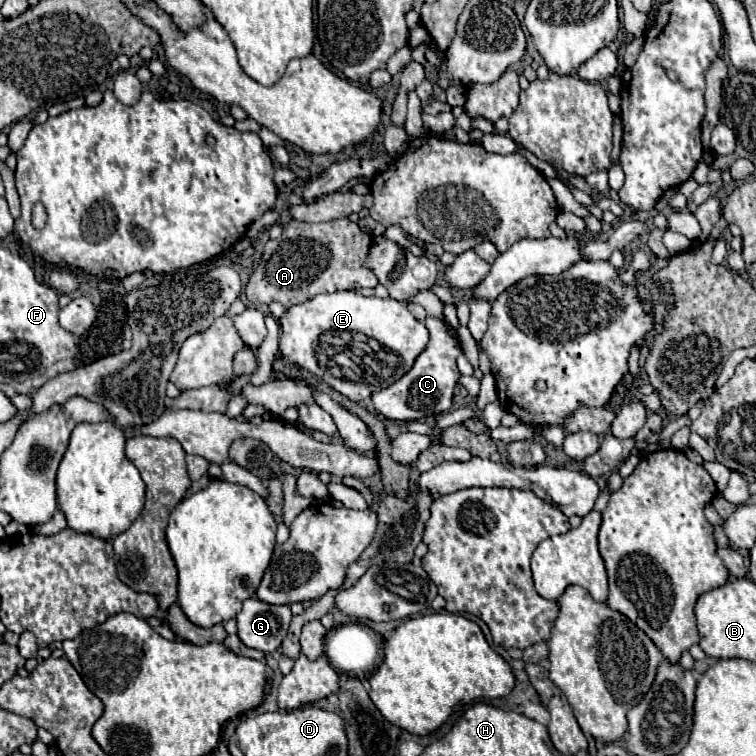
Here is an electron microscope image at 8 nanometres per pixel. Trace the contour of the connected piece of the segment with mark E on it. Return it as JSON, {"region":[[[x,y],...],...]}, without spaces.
{"region":[[[352,290],[318,294],[312,300],[290,306],[282,318],[278,320],[282,326],[280,336],[280,356],[294,366],[306,368],[314,376],[322,378],[336,392],[344,394],[354,402],[364,402],[374,392],[380,392],[402,378],[414,364],[416,356],[428,344],[428,330],[422,322],[418,322],[406,308],[406,304],[394,298],[378,298],[378,296],[360,296]]]}

